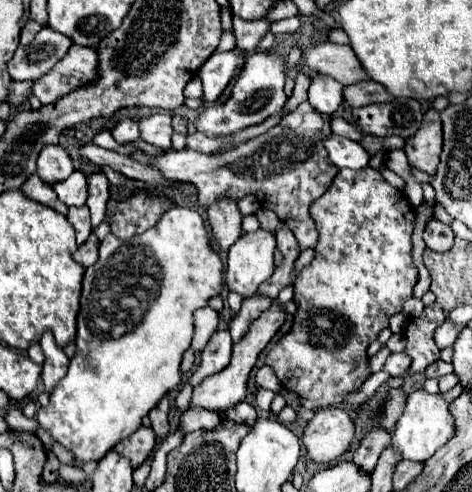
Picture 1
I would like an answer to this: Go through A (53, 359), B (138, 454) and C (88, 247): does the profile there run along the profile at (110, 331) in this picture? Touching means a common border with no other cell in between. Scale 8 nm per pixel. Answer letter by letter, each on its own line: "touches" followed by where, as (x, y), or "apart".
A: touches (61, 378)
B: touches (127, 436)
C: touches (98, 256)

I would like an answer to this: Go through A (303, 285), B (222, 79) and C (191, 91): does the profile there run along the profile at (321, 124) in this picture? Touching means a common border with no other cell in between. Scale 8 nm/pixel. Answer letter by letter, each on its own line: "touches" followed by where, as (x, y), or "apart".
A: touches (311, 206)
B: apart
C: apart

